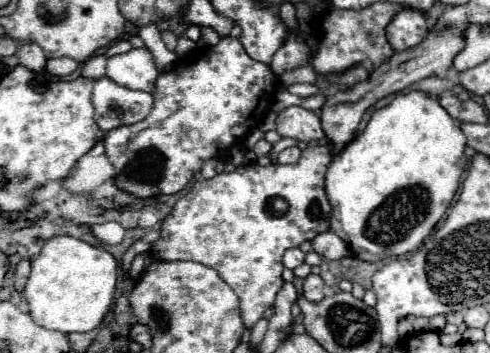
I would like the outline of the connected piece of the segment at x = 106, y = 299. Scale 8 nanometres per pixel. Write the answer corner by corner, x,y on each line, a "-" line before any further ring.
68,235
52,237
42,247
40,255
32,259
32,273
22,295
30,305
32,319
40,327
60,333
92,331
110,309
116,289
116,271
118,263
106,249

